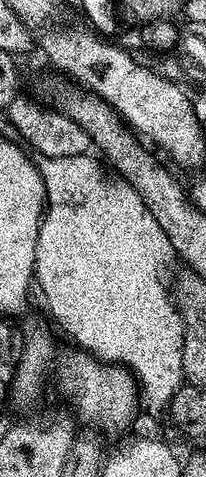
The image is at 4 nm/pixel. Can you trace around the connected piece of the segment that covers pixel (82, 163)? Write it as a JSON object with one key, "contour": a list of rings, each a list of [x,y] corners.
{"contour":[[[78,155],[68,157],[41,157],[37,166],[42,176],[44,186],[45,211],[40,220],[38,240],[35,241],[35,272],[33,274],[37,289],[41,290],[46,306],[53,318],[62,326],[63,330],[73,338],[81,349],[85,349],[100,361],[109,364],[121,365],[130,369],[135,376],[140,398],[148,408],[156,410],[165,409],[173,398],[177,389],[184,382],[184,365],[182,364],[182,344],[184,343],[184,321],[182,321],[179,310],[175,306],[175,301],[170,297],[170,290],[164,284],[164,278],[177,261],[173,244],[170,238],[158,225],[158,220],[150,215],[150,210],[146,204],[142,203],[142,198],[134,192],[128,182],[120,178],[110,180],[100,168],[99,164],[92,158],[93,155]]]}

